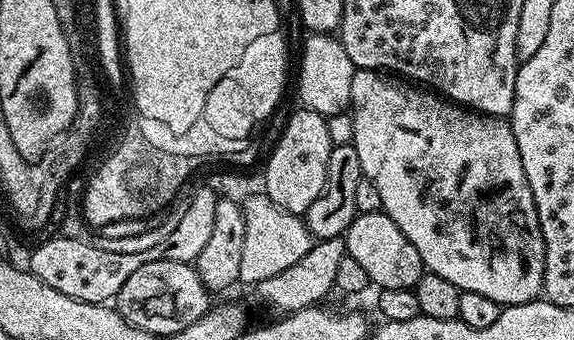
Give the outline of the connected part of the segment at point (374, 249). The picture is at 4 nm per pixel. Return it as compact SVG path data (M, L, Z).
M383 211L357 213L343 238L347 256L354 258L358 267L366 271L369 282L377 290L415 289L418 279L426 271L422 255L418 255L414 243L402 235L398 223L394 223L394 219L390 219Z

